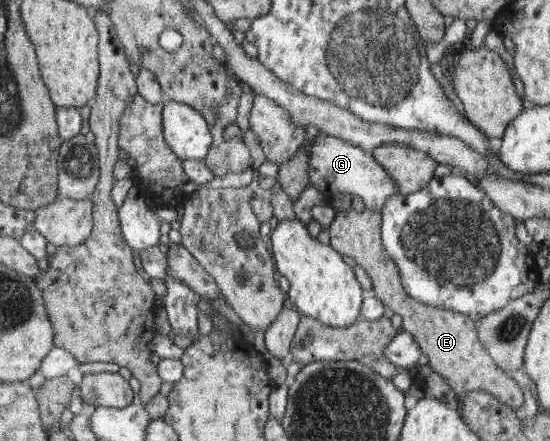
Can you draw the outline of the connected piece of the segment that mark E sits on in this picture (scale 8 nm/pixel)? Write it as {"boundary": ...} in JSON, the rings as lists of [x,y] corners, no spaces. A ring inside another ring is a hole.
{"boundary":[[[365,206],[363,210],[355,210],[350,208],[347,210],[339,209],[337,218],[330,223],[328,228],[330,234],[330,244],[335,250],[338,250],[344,256],[350,256],[357,264],[359,264],[368,274],[373,282],[373,296],[379,297],[390,309],[403,318],[403,330],[410,332],[415,340],[420,344],[421,350],[428,358],[428,365],[445,379],[445,382],[451,387],[456,397],[463,398],[465,394],[476,393],[477,390],[483,390],[487,394],[493,395],[499,403],[504,404],[509,409],[517,409],[523,404],[521,398],[521,390],[515,386],[515,382],[511,384],[509,378],[505,378],[503,369],[499,370],[496,363],[488,355],[484,349],[483,343],[479,339],[479,335],[475,334],[475,324],[471,322],[466,314],[452,311],[451,309],[442,309],[441,307],[429,306],[427,303],[418,301],[413,298],[404,287],[401,278],[400,268],[394,261],[394,258],[388,253],[384,247],[382,239],[382,222],[383,215],[381,212],[375,212],[373,209]]]}

